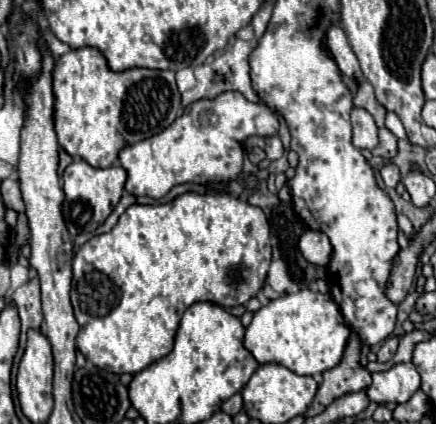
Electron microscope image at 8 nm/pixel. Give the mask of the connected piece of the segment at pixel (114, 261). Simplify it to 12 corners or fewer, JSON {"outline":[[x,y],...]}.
{"outline":[[130,205],[72,263],[80,353],[134,375],[262,289],[260,207]]}

